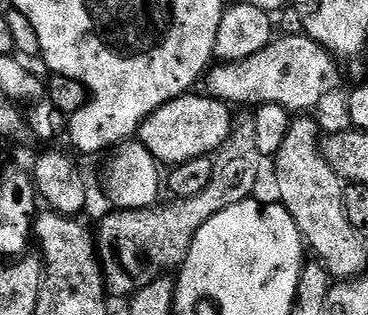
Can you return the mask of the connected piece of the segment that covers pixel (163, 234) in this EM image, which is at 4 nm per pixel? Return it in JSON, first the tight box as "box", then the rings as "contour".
{"box":[96,113,262,297],"contour":[[[251,113],[235,115],[226,144],[212,159],[210,184],[198,196],[175,199],[174,204],[161,203],[151,208],[114,210],[96,227],[97,254],[104,273],[105,291],[111,297],[131,297],[156,278],[169,273],[168,270],[177,269],[188,255],[199,228],[211,216],[253,197],[262,159],[258,152],[258,131],[254,129]]]}

